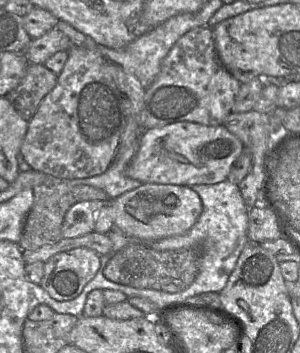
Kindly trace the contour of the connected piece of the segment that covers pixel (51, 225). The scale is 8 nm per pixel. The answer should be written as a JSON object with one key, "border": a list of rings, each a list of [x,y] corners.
{"border":[[[53,179],[53,182],[45,182],[32,188],[33,205],[25,218],[22,235],[18,243],[22,251],[33,251],[59,242],[62,239],[64,217],[72,205],[83,201],[108,201],[108,196],[103,190],[85,184],[64,182],[70,180]]]}

